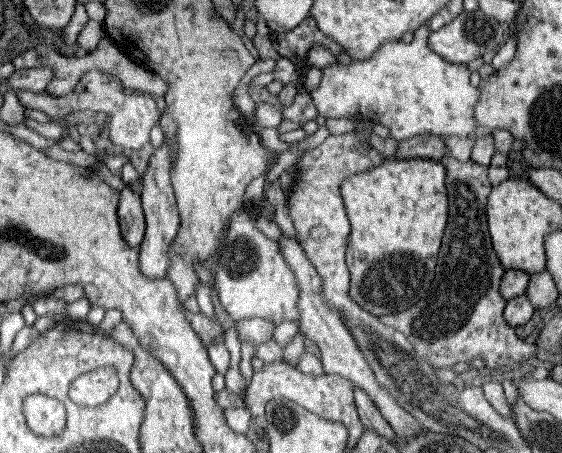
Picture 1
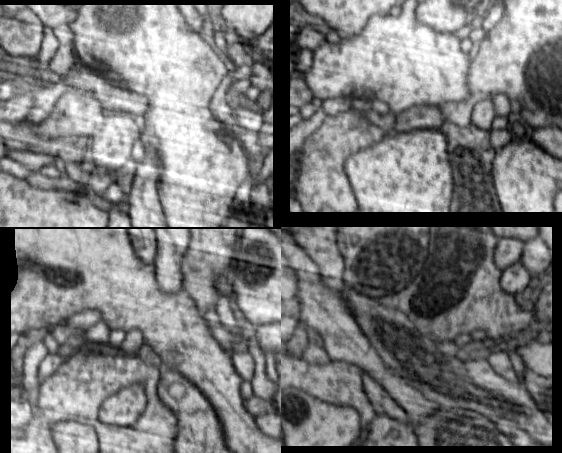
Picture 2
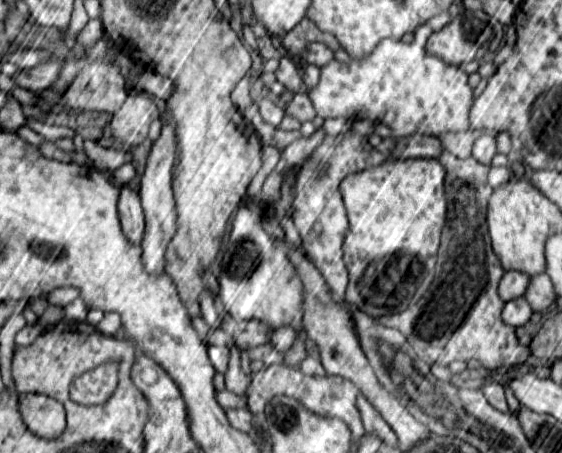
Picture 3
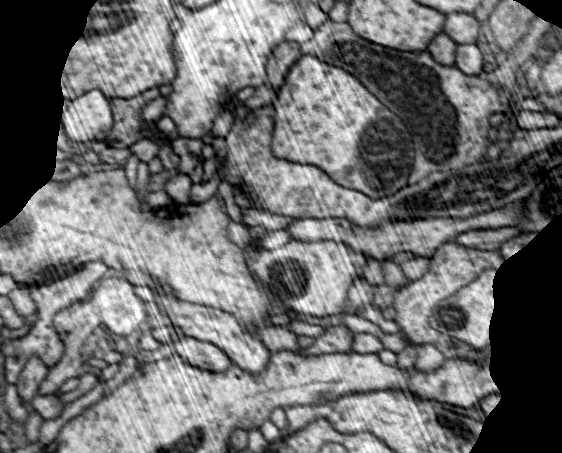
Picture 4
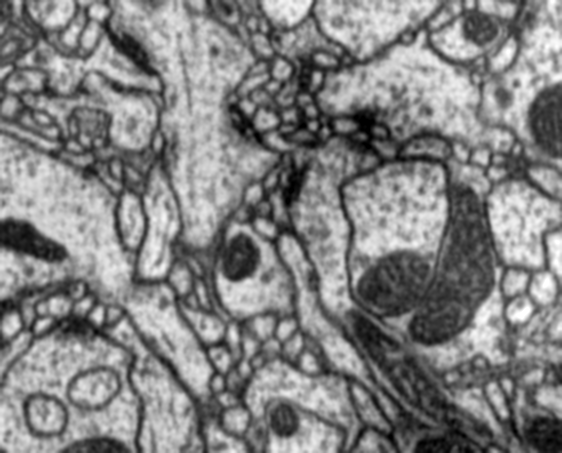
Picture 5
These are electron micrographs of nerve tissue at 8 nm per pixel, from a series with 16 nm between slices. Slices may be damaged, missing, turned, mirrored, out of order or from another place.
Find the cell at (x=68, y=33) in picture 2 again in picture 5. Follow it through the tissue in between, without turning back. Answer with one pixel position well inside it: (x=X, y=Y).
(x=101, y=12)

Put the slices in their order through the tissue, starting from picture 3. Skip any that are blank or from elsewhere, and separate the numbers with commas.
3, 2, 1, 4, 5

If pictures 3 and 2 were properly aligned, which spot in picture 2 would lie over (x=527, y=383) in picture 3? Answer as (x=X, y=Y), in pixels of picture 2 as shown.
(x=532, y=349)

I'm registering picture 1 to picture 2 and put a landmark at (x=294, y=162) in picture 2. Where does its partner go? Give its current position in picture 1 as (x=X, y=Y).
(x=291, y=177)

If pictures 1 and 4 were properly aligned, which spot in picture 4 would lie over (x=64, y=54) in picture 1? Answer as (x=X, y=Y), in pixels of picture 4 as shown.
(x=25, y=334)

